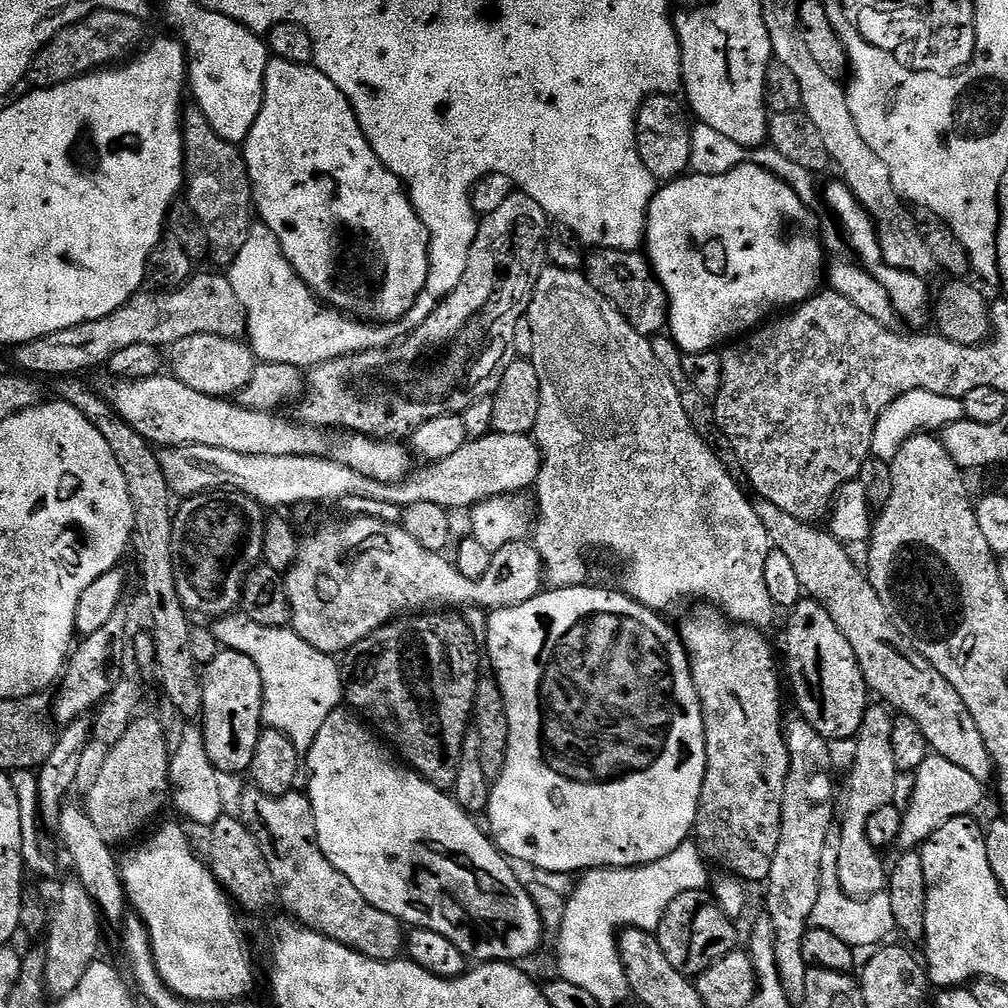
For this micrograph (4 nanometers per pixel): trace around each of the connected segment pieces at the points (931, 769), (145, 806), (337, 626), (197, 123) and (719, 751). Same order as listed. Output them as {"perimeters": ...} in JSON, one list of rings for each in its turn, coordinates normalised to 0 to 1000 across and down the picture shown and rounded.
{"perimeters":[[[[923,748],[919,756],[909,763],[909,775],[905,778],[905,791],[901,794],[901,802],[896,803],[895,823],[893,824],[892,840],[897,843],[909,843],[923,832],[931,819],[938,819],[942,812],[964,810],[967,802],[976,794],[977,779],[966,772],[966,768],[958,768],[954,760],[948,760],[934,750]]],[[[151,710],[138,711],[143,726],[128,726],[107,743],[105,760],[95,770],[93,780],[85,788],[89,815],[97,819],[101,831],[118,839],[122,833],[131,833],[169,794],[169,736],[163,722]]],[[[349,512],[346,517],[345,524],[340,524],[337,520],[321,520],[314,528],[308,529],[306,533],[302,532],[298,537],[294,557],[290,559],[290,563],[284,568],[287,601],[290,603],[289,624],[303,634],[308,641],[312,641],[312,644],[326,649],[340,649],[355,637],[359,637],[359,633],[363,633],[368,627],[384,619],[385,616],[394,614],[398,609],[425,605],[430,601],[439,600],[437,598],[440,595],[439,555],[441,553],[438,549],[428,548],[415,542],[415,538],[411,538],[411,534],[407,534],[407,530],[403,530],[403,526],[397,520],[384,520],[382,516],[373,516],[370,512]]],[[[197,109],[184,110],[181,126],[185,199],[201,222],[212,254],[222,264],[229,263],[230,255],[236,252],[236,248],[240,248],[246,228],[252,221],[250,182],[246,176],[246,166],[239,148],[217,136]]],[[[690,601],[687,611],[680,613],[679,620],[674,620],[673,626],[679,644],[683,647],[700,728],[702,763],[696,776],[690,809],[689,836],[707,858],[715,857],[714,861],[719,866],[733,870],[738,875],[761,874],[764,855],[768,855],[768,843],[772,843],[772,827],[776,819],[776,788],[780,780],[780,768],[784,764],[782,741],[778,735],[780,683],[776,678],[776,659],[771,644],[770,647],[766,644],[765,637],[758,632],[761,630],[755,624],[735,621],[723,615],[709,601]]]]}

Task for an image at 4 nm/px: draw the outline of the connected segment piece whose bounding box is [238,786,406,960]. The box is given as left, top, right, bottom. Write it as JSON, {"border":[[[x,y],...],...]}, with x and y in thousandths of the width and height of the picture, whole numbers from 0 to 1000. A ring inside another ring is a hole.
{"border":[[[246,780],[246,783],[238,790],[236,809],[240,816],[248,823],[248,827],[252,827],[252,831],[256,831],[256,839],[260,839],[260,847],[264,847],[264,859],[268,859],[268,867],[272,871],[272,879],[276,886],[277,896],[282,896],[282,901],[290,908],[287,910],[289,910],[291,914],[297,915],[307,925],[314,925],[323,931],[327,931],[331,935],[339,935],[339,938],[349,940],[353,944],[358,944],[358,946],[368,952],[391,952],[401,944],[402,918],[398,917],[395,911],[383,907],[383,903],[375,903],[375,899],[367,899],[367,895],[363,895],[363,891],[359,891],[359,887],[353,882],[351,875],[347,875],[347,871],[343,871],[343,867],[339,867],[339,863],[332,861],[323,851],[323,847],[319,847],[319,843],[315,839],[315,823],[312,815],[310,797],[308,796],[308,792],[301,785],[291,784],[279,790],[269,790],[256,781]]]}

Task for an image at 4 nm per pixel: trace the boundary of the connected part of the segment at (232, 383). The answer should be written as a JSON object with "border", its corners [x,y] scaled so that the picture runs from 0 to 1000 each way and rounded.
{"border":[[[192,331],[188,335],[181,335],[170,342],[170,372],[175,373],[188,387],[200,387],[200,391],[208,391],[219,395],[233,394],[248,379],[248,371],[252,371],[256,360],[254,352],[242,337],[229,337],[208,331]]]}

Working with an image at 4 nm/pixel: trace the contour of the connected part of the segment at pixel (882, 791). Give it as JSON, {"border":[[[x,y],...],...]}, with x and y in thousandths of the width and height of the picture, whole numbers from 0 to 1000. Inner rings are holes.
{"border":[[[866,697],[858,704],[853,726],[847,733],[849,743],[845,746],[845,779],[841,791],[835,794],[835,809],[831,813],[833,834],[831,835],[831,875],[841,889],[860,891],[878,884],[882,862],[877,859],[874,842],[869,841],[861,830],[863,812],[875,800],[886,797],[889,790],[891,763],[887,752],[887,710],[876,697]]]}

